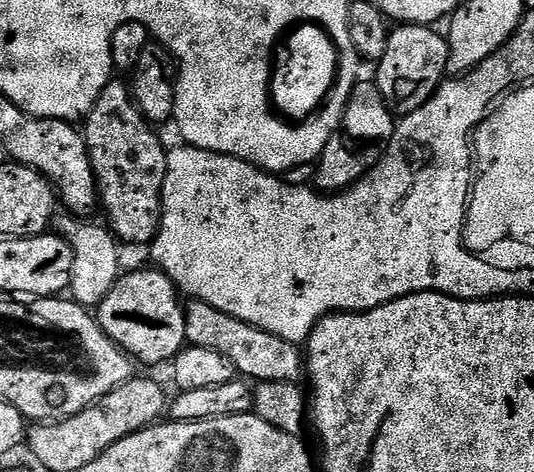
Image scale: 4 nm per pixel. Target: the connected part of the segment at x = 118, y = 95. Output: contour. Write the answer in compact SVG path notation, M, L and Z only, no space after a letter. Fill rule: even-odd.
M112 81L97 97L93 109L86 115L85 138L87 152L91 154L91 169L95 173L97 199L103 203L107 214L106 226L120 244L143 243L149 245L159 233L159 222L163 220L163 186L167 176L167 152L161 140L155 136L156 128L148 123L139 111L139 106L131 98L131 88L126 82Z

